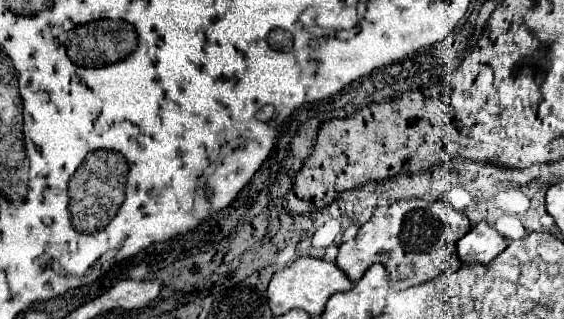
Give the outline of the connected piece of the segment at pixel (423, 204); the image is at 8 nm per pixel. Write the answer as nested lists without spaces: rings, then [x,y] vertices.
[[[401,200],[389,208],[375,208],[357,236],[339,246],[337,266],[357,282],[371,264],[381,262],[387,268],[395,290],[411,288],[433,280],[441,272],[453,272],[463,264],[457,256],[457,242],[467,230],[469,218],[463,212],[453,210],[445,200]]]

